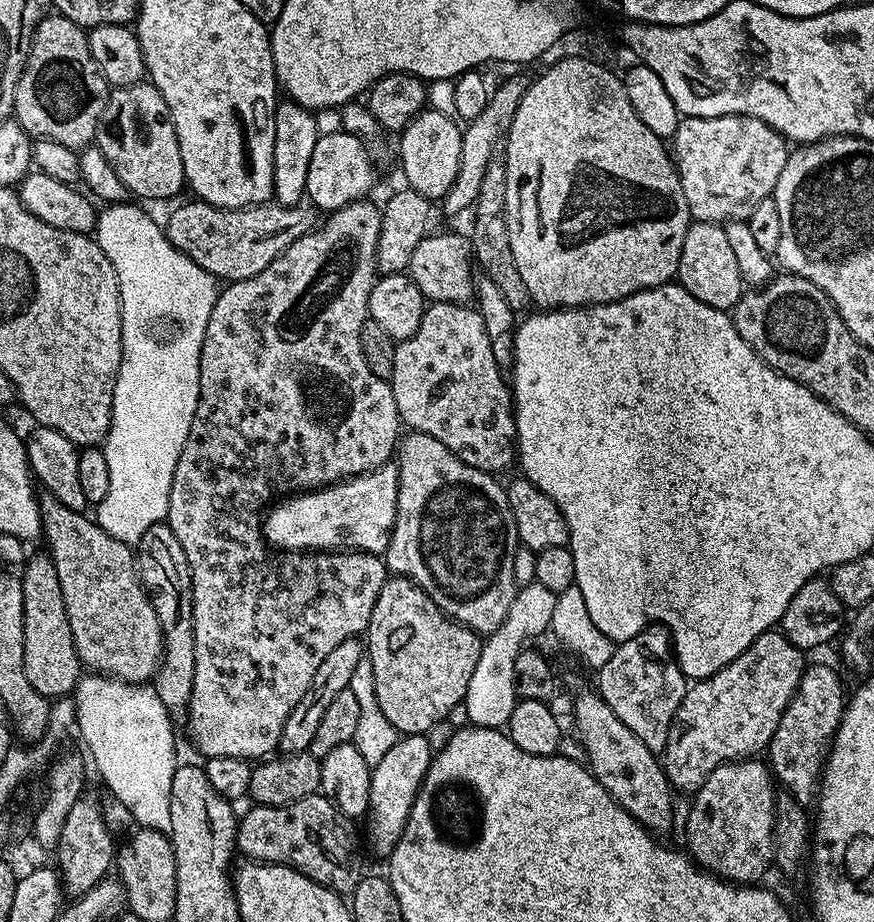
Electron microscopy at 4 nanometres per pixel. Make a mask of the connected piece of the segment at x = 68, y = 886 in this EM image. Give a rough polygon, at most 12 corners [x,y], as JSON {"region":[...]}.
{"region":[[81,798],[62,826],[63,891],[89,892],[114,868],[101,801]]}

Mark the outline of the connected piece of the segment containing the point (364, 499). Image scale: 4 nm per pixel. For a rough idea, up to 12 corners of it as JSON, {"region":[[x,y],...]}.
{"region":[[398,470],[281,500],[273,549],[383,554]]}

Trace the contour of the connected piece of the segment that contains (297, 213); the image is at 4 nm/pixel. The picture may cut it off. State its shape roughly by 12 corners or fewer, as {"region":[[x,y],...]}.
{"region":[[180,204],[163,225],[224,282],[270,266],[317,227],[311,207]]}

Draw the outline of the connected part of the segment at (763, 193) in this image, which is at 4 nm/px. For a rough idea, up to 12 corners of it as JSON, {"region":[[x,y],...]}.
{"region":[[749,116],[679,121],[693,221],[747,221],[789,141]]}

